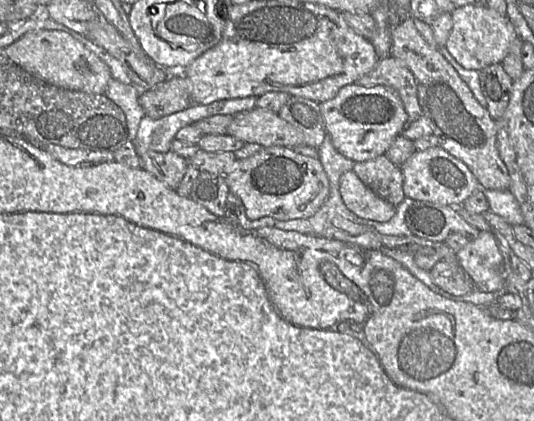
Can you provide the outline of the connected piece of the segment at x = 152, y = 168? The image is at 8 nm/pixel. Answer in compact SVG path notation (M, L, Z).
M148 150L139 158L142 169L154 175L173 190L179 186L188 166L188 160L171 150L166 153Z

